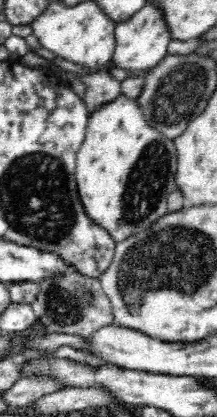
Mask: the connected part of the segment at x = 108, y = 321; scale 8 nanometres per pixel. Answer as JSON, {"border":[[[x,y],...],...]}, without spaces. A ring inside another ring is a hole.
{"border":[[[73,270],[53,272],[50,276],[39,280],[38,294],[31,304],[38,322],[42,322],[49,331],[56,333],[87,339],[99,327],[115,324],[110,301],[104,294],[98,278],[85,277]]]}

